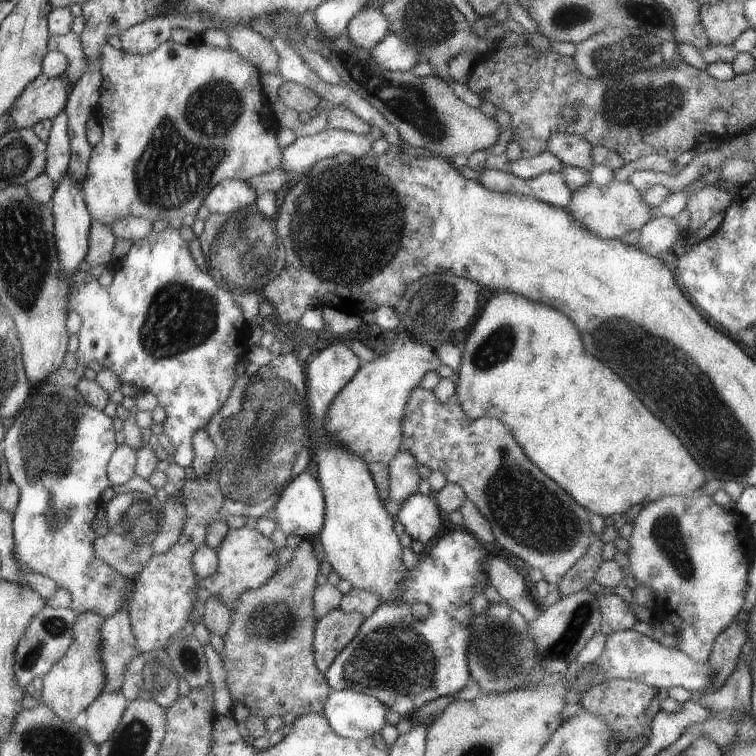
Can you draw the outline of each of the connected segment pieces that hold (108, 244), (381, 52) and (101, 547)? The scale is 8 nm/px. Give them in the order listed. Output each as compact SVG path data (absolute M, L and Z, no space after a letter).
M94 222L91 228L91 247L88 248L86 262L95 266L107 266L115 262L113 254L116 238L110 226Z
M394 34L386 36L380 44L376 44L370 54L378 66L394 72L413 71L416 64L423 60L414 44L408 44Z
M111 531L106 536L97 537L94 548L100 560L128 578L136 578L155 554L150 544L130 541Z

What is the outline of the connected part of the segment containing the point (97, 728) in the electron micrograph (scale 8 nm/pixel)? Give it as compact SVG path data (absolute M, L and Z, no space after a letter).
M104 691L84 713L88 734L95 744L103 744L116 732L128 701L121 693Z

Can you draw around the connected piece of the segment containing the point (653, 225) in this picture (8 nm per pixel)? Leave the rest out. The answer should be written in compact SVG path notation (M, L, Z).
M660 216L651 219L638 232L640 239L637 247L642 248L642 252L657 256L666 252L671 246L684 236L684 231L678 218Z

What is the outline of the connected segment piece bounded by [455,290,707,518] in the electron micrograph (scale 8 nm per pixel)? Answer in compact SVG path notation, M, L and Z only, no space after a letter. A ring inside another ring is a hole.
M498 291L496 296L492 296L486 304L483 311L480 312L479 319L474 322L466 344L464 344L464 352L462 354L462 366L458 370L458 382L456 382L456 400L463 406L464 412L471 418L482 418L482 416L490 416L490 418L498 418L500 422L508 424L508 428L512 428L512 436L516 436L516 442L520 444L520 448L524 448L524 452L528 452L531 462L534 462L548 477L552 476L552 480L556 484L562 486L568 494L582 505L590 514L596 514L604 518L609 516L621 515L637 504L648 505L667 495L677 496L694 496L700 491L700 486L706 482L707 476L704 476L704 470L698 461L688 452L686 446L682 446L682 442L674 436L674 432L668 430L668 426L664 426L660 422L660 418L656 418L638 398L636 394L628 388L628 384L618 378L604 362L600 362L598 358L594 358L592 354L586 352L582 338L576 330L576 326L572 324L570 318L566 318L564 314L560 314L556 308L550 308L546 304L538 304L536 301L527 300L518 294L507 291Z

